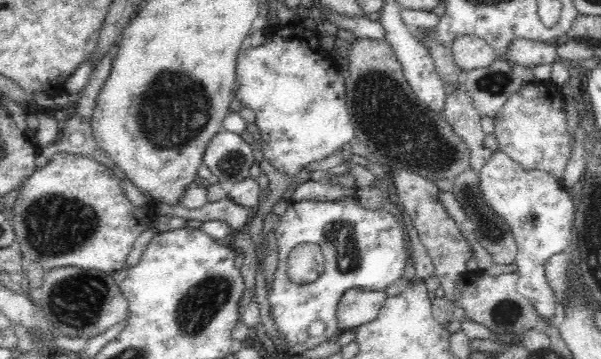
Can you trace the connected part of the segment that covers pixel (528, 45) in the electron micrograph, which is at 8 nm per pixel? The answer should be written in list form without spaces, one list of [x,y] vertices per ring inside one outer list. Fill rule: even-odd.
[[[516,38],[509,43],[506,59],[530,68],[536,65],[552,65],[559,60],[556,46],[556,42]]]

